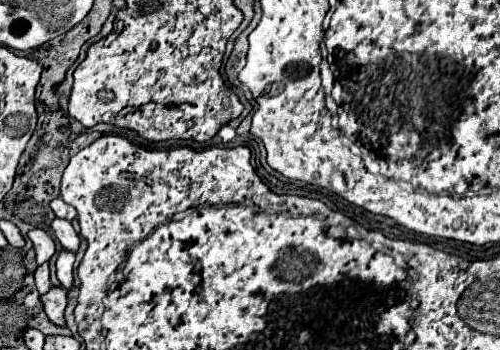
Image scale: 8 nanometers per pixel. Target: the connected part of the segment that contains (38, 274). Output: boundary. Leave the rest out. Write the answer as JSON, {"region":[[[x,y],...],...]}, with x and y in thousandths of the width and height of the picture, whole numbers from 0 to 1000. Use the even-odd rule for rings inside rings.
{"region":[[[94,751],[78,757],[78,763],[70,769],[66,786],[70,786],[70,820],[74,820],[74,831],[78,831],[78,837],[94,837],[98,820],[102,820],[102,803],[98,803],[98,763],[94,763]]]}

